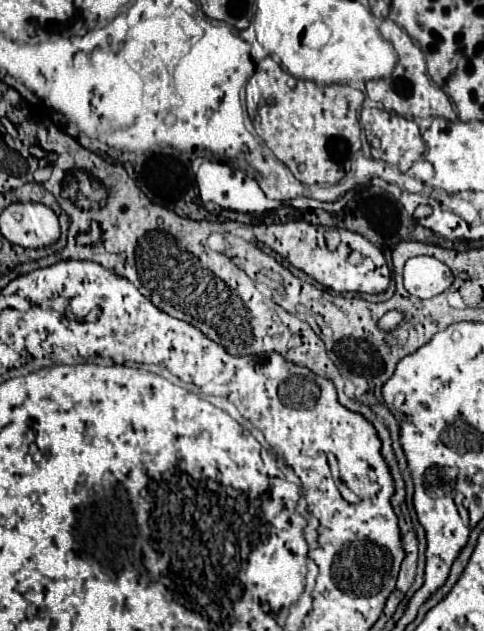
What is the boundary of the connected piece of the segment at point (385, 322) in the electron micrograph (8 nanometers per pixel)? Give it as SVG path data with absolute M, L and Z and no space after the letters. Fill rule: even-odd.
M389 310L389 312L385 312L385 314L379 318L377 326L379 326L381 330L395 330L395 328L401 324L401 320L403 320L403 314L401 314L399 310Z

